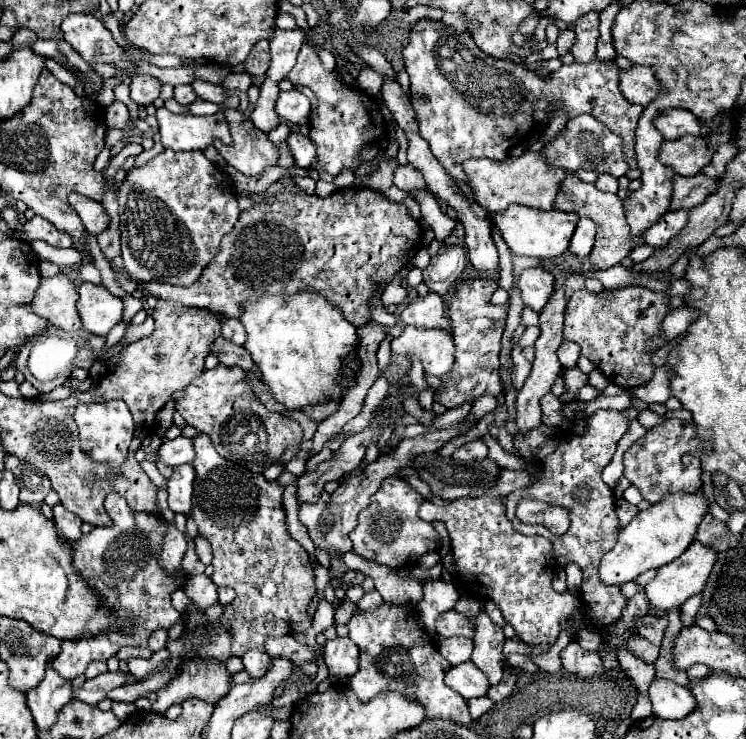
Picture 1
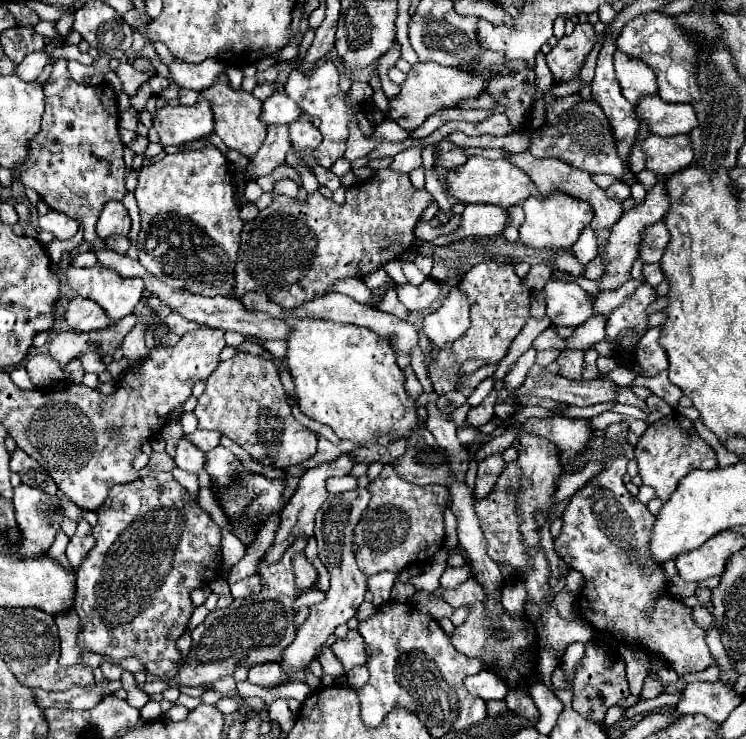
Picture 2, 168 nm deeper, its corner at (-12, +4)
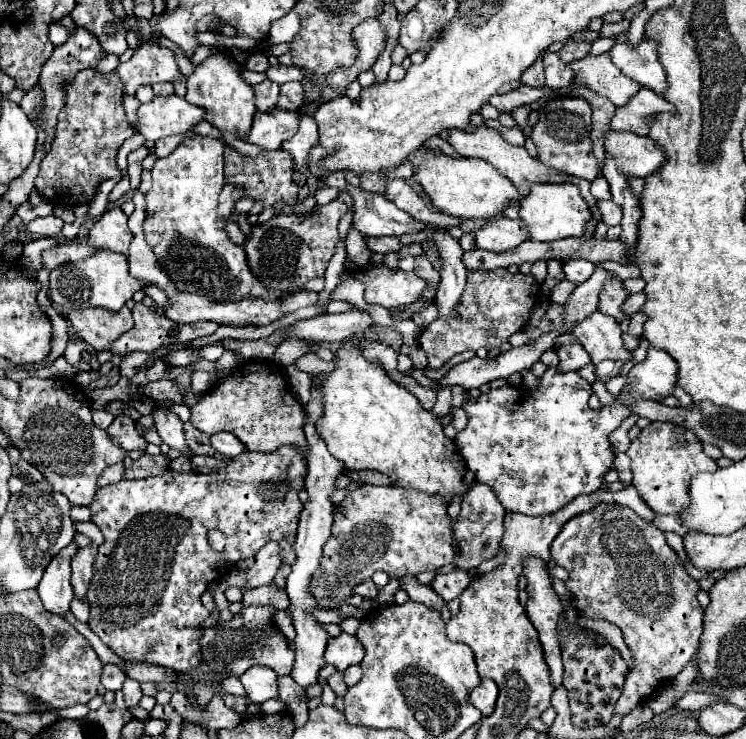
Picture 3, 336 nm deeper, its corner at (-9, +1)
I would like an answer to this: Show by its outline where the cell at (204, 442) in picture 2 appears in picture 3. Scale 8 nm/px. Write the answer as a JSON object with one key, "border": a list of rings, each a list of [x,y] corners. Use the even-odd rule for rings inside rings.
{"border":[[[231,433],[211,435],[211,447],[223,457],[237,457],[239,453],[245,451],[245,445],[241,441],[237,441],[237,437]]]}

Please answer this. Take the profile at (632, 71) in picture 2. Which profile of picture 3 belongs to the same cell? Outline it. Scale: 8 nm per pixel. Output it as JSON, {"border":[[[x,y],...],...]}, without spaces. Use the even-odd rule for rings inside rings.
{"border":[[[609,53],[603,55],[587,55],[579,61],[569,63],[575,71],[575,77],[581,79],[589,89],[607,97],[613,105],[625,105],[643,85],[623,75],[617,65],[613,65]]]}

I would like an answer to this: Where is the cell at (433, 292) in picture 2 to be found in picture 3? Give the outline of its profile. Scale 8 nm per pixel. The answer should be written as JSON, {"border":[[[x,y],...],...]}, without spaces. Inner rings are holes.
{"border":[[[367,267],[355,273],[365,283],[365,301],[371,305],[381,305],[385,309],[397,309],[411,305],[421,297],[427,283],[415,273],[405,273],[401,269],[391,271],[387,267]]]}

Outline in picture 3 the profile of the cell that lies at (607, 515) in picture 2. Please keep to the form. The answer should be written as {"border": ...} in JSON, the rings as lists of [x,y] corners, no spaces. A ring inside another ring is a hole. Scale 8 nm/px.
{"border":[[[599,503],[589,509],[589,513],[569,519],[551,543],[551,557],[557,565],[569,571],[569,581],[565,585],[573,595],[577,611],[587,619],[605,619],[623,631],[623,639],[633,653],[635,667],[625,679],[625,689],[615,705],[615,713],[627,715],[637,703],[647,699],[661,681],[669,681],[679,675],[685,663],[697,653],[703,631],[703,609],[695,597],[699,583],[693,581],[677,563],[663,531],[619,503]]]}

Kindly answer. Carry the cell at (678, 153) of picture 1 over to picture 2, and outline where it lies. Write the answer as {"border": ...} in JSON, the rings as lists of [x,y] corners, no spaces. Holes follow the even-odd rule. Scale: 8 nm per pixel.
{"border":[[[648,134],[648,138],[640,142],[640,148],[646,154],[646,170],[654,172],[660,178],[688,168],[694,158],[690,138],[684,134],[668,138]]]}

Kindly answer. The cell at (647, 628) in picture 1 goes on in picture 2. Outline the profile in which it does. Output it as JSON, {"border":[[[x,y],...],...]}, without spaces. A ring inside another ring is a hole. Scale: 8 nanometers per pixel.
{"border":[[[694,608],[694,612],[692,612],[692,616],[694,616],[694,620],[698,622],[698,626],[706,632],[708,628],[710,628],[710,624],[712,624],[712,614],[710,614],[710,610],[708,608]]]}

